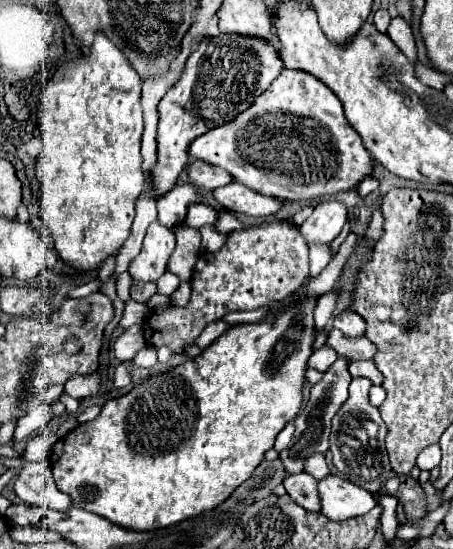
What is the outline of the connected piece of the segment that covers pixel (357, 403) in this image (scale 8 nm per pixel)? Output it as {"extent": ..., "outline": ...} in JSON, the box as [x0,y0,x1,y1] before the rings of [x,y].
{"extent":[329,377,391,493],"outline":[[[357,377],[351,381],[349,397],[333,417],[329,451],[333,455],[333,465],[345,479],[363,487],[365,491],[377,493],[381,485],[391,477],[391,465],[385,449],[387,427],[379,415],[379,409],[369,403],[369,389],[372,385],[365,377]]]}

